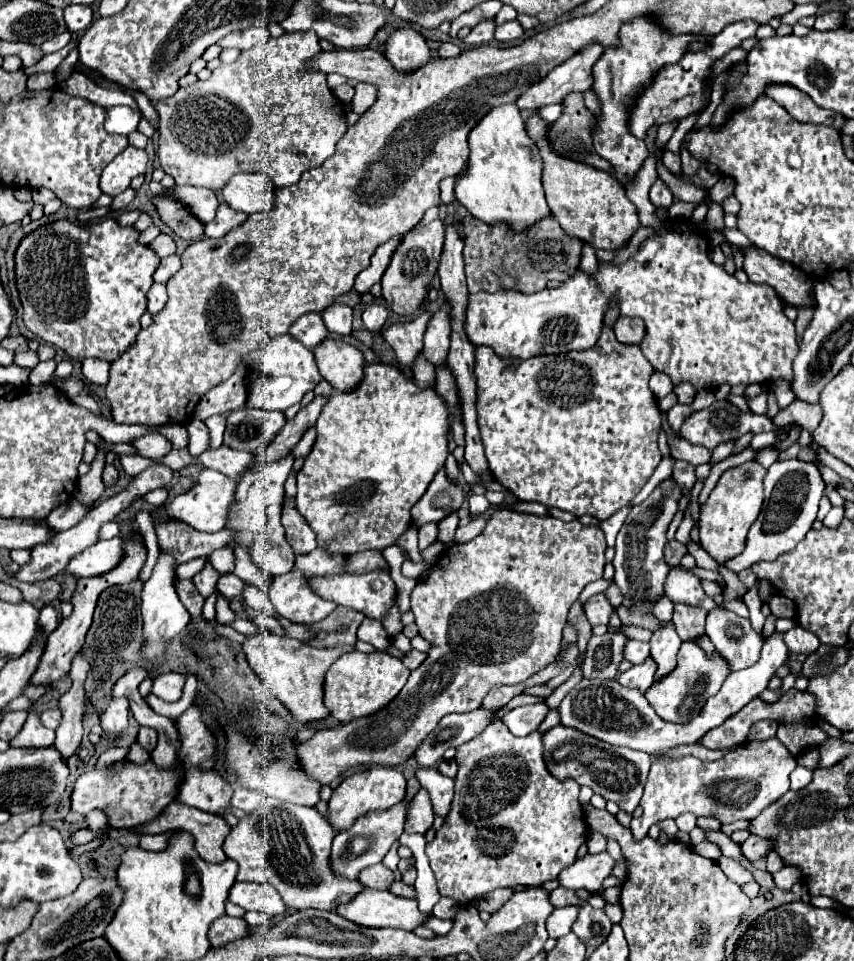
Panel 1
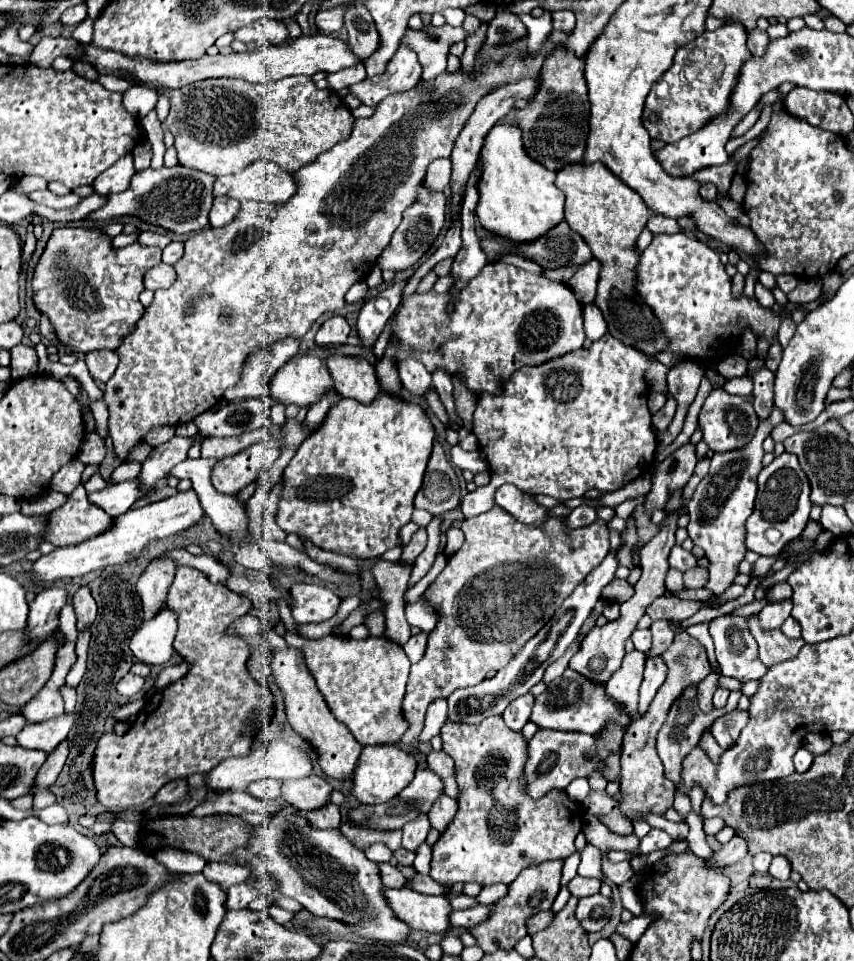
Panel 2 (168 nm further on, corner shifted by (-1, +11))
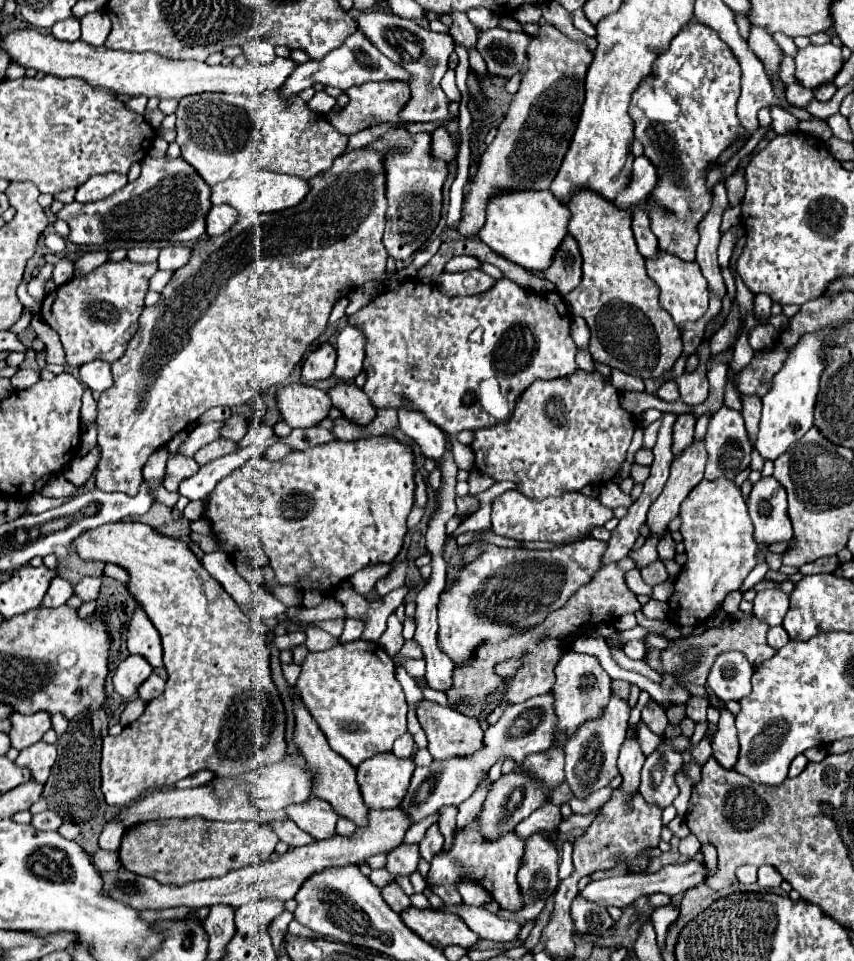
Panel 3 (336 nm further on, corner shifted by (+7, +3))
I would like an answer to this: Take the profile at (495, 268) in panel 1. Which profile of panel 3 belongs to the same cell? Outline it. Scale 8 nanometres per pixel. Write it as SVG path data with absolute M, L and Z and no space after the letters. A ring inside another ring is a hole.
M568 235L560 243L560 249L556 251L556 257L552 259L552 265L544 271L544 277L552 283L556 283L562 297L566 297L568 291L576 289L582 279L582 257L578 251L578 243Z

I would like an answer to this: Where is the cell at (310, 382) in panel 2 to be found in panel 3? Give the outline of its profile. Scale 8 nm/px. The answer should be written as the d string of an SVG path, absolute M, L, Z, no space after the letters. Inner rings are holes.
M298 381L276 393L276 407L290 427L312 427L326 419L332 401L326 391Z

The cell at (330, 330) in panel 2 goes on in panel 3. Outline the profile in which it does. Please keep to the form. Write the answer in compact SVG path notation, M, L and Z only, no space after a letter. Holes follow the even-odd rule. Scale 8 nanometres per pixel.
M326 341L314 349L302 365L302 381L310 383L316 379L328 379L336 367L336 349Z

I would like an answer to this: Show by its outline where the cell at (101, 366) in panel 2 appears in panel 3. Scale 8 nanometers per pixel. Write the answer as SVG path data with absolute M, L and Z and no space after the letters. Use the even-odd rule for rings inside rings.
M92 361L92 363L84 363L80 367L80 381L84 385L88 385L92 391L106 391L108 387L112 387L112 373L110 373L110 365L106 361Z

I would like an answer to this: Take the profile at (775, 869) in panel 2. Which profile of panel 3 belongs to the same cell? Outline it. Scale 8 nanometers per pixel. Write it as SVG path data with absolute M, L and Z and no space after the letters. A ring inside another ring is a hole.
M762 865L758 869L758 885L760 887L772 889L772 887L780 887L780 883L782 883L782 877L772 865Z

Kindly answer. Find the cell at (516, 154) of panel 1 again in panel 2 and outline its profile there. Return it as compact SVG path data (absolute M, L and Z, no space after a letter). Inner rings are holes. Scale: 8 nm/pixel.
M494 125L484 139L480 155L484 173L478 185L480 201L476 215L486 231L516 243L532 243L564 221L564 193L554 185L556 173L530 161L516 125Z

